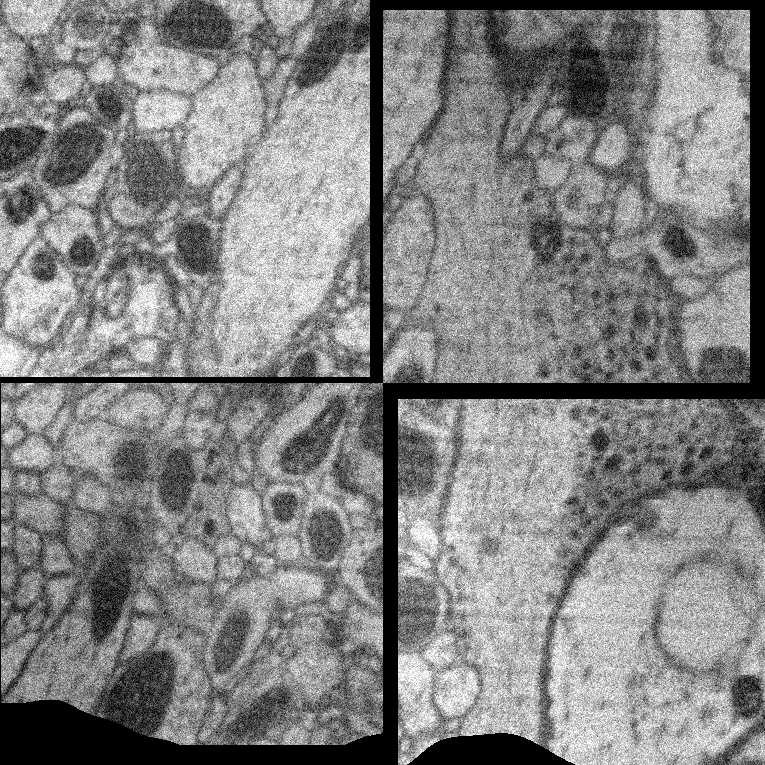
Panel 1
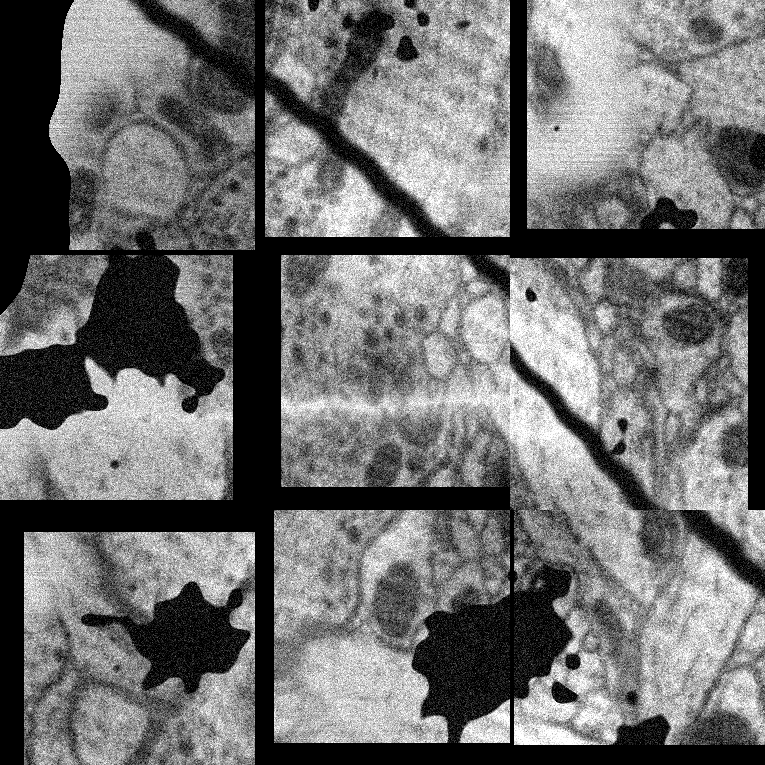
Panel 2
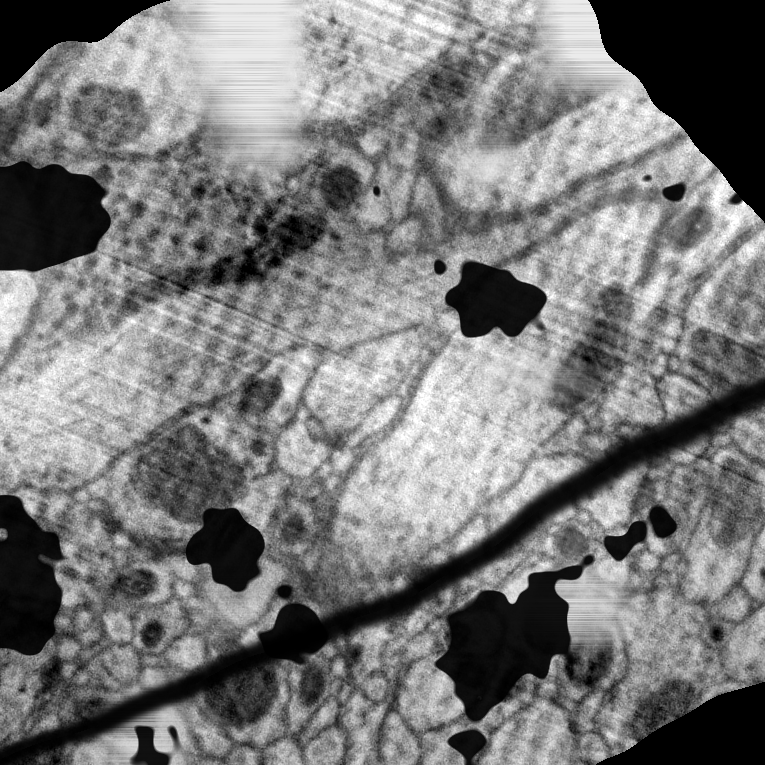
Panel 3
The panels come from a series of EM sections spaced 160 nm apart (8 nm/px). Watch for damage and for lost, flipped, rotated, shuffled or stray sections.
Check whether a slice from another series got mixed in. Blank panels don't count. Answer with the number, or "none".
none

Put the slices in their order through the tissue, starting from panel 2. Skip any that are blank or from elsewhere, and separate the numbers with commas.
2, 1, 3

